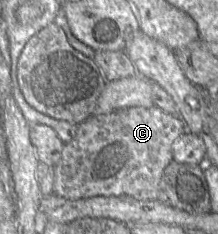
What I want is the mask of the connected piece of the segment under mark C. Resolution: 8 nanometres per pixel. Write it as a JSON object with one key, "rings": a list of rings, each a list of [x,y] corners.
{"rings":[[[158,106],[129,107],[106,114],[92,114],[77,125],[74,138],[65,143],[60,160],[53,166],[53,192],[67,199],[99,195],[128,195],[138,200],[154,200],[165,167],[172,161],[172,145],[186,131],[178,115],[169,114]]]}

